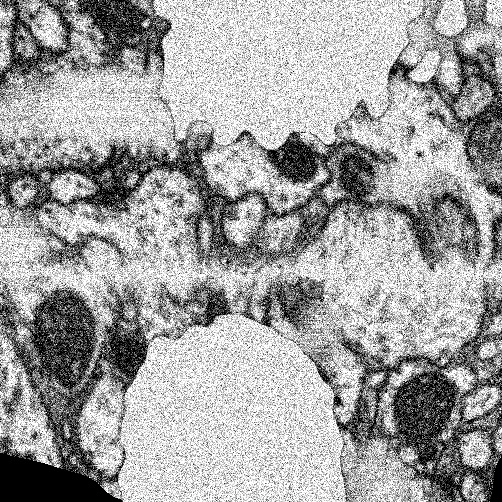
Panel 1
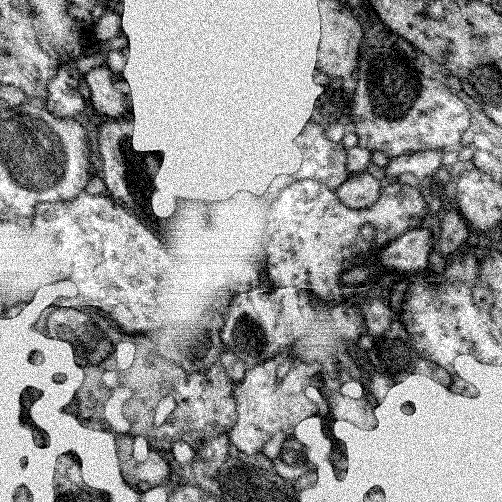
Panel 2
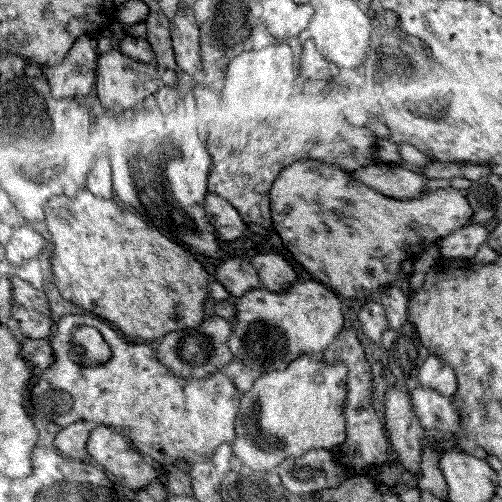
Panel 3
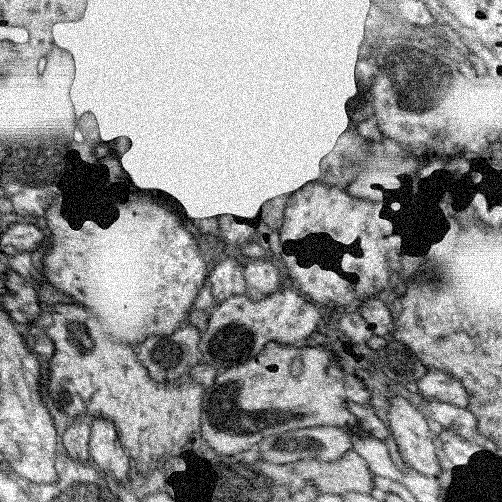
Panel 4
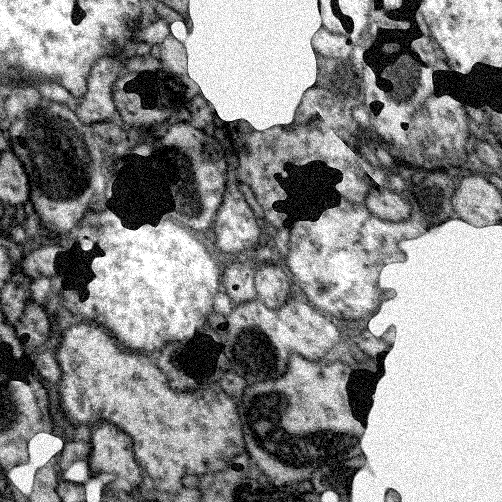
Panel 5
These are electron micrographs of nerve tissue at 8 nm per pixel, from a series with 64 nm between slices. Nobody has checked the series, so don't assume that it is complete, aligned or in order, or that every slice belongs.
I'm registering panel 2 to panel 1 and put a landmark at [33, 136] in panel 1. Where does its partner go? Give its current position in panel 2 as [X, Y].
[489, 300]

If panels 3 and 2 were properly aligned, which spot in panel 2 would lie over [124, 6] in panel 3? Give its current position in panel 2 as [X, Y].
[107, 20]

